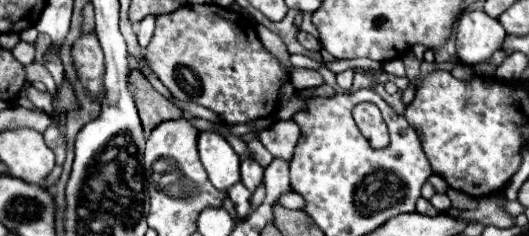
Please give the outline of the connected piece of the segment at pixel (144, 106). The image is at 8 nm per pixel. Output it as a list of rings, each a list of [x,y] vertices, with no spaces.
[[[132,72],[132,80],[138,86],[134,100],[136,100],[136,108],[138,108],[146,136],[154,130],[156,124],[166,122],[166,120],[176,120],[182,116],[182,110],[178,110],[160,92],[156,92],[152,84],[140,72]]]

